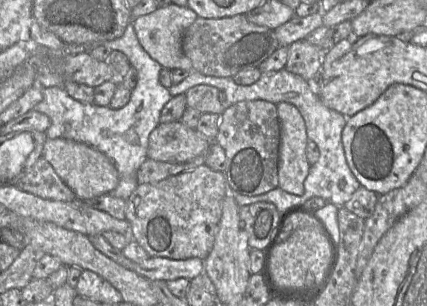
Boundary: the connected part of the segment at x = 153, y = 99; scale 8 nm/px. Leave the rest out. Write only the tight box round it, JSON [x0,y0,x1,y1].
[26,23,172,201]

